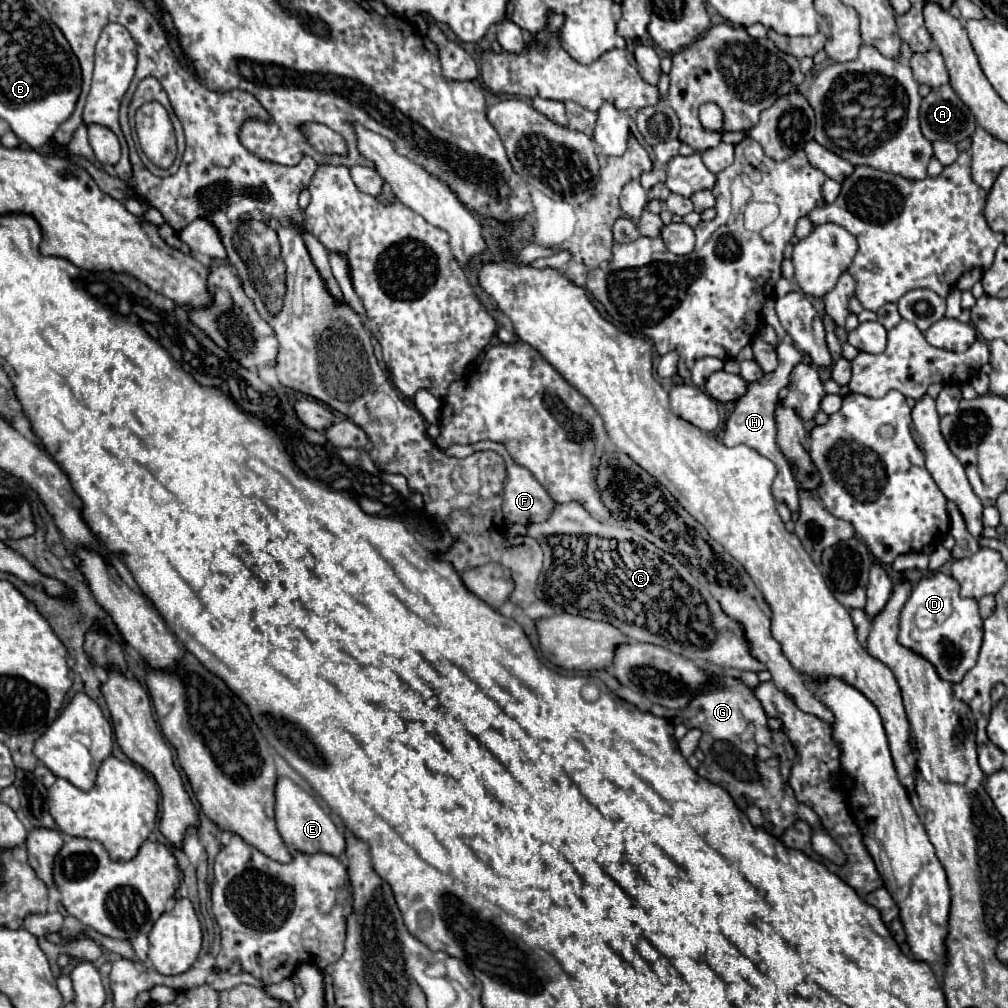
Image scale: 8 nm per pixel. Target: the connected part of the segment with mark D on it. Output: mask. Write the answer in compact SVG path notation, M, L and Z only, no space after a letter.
M935 572L915 586L899 618L899 644L911 652L927 658L935 666L939 678L959 684L967 670L977 662L983 640L983 620L979 616L977 600L963 600L959 596L959 582L953 576Z

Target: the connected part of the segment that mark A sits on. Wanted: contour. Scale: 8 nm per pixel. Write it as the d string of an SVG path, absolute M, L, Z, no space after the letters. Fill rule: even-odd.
M949 84L931 90L919 108L921 132L929 142L961 142L975 132L975 116Z

